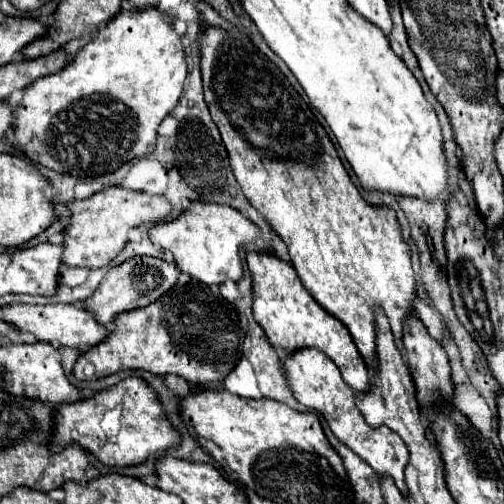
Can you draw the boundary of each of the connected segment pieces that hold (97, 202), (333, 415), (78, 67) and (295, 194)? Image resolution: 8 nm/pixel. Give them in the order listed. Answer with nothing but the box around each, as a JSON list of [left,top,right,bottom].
[[64,187,172,269],[284,347,408,495],[16,7,188,177],[200,3,416,371]]

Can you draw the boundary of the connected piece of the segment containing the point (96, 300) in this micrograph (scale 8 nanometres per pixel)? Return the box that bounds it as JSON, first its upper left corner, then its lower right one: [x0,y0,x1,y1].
[84,257,180,325]

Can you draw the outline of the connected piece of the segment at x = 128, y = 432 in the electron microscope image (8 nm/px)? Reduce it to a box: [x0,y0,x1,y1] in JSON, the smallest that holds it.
[52,377,182,467]

